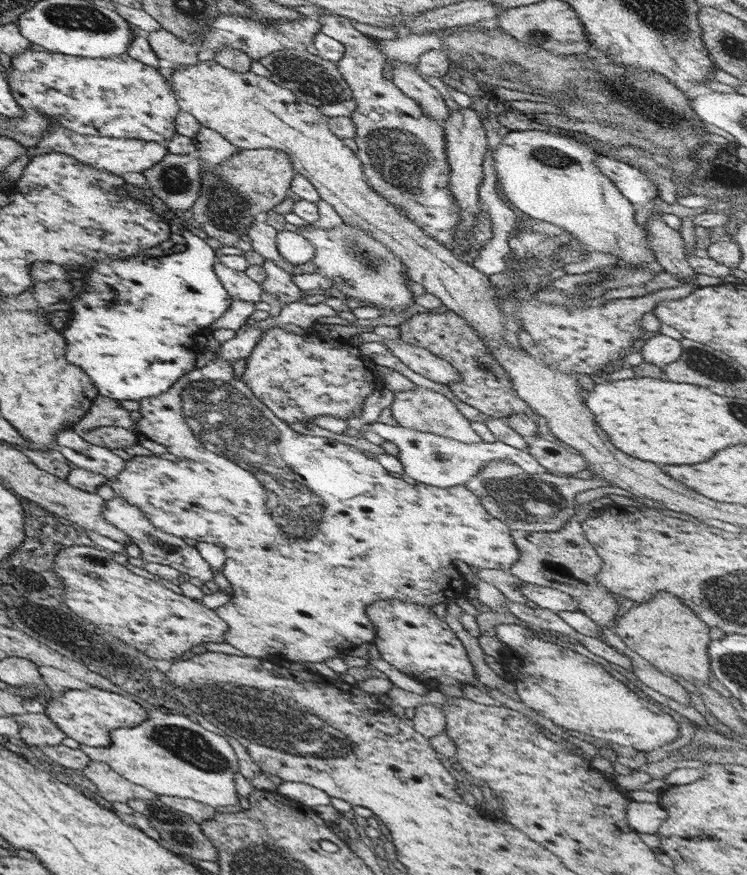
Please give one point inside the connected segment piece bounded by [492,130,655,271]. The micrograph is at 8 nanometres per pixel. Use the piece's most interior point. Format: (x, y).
(552, 178)

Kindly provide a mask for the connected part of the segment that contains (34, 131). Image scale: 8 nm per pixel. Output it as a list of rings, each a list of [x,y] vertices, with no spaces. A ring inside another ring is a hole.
[[[30,49],[22,50],[19,54],[10,58],[11,68],[4,69],[3,73],[7,70],[7,76],[5,82],[9,87],[9,92],[12,94],[13,100],[17,103],[18,108],[22,110],[20,117],[7,117],[7,123],[9,123],[9,129],[13,132],[19,132],[23,136],[37,136],[37,134],[45,135],[49,131],[49,127],[55,123],[71,131],[71,133],[86,134],[87,136],[101,136],[109,138],[134,138],[135,140],[145,140],[157,143],[165,143],[176,133],[174,130],[174,118],[178,115],[180,110],[176,101],[176,94],[172,85],[165,82],[163,76],[159,74],[157,69],[147,66],[142,62],[137,62],[134,58],[131,58],[127,53],[123,53],[117,56],[109,58],[87,58],[80,56],[71,56],[61,53],[41,52],[33,51]]]

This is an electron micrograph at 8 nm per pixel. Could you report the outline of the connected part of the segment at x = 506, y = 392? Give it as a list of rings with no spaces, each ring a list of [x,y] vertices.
[[[445,310],[442,313],[415,313],[399,328],[399,339],[403,343],[421,346],[429,353],[455,368],[460,380],[449,386],[450,391],[459,401],[482,410],[487,416],[505,418],[512,414],[527,414],[536,419],[535,412],[525,402],[522,402],[511,388],[511,379],[505,370],[489,356],[485,343],[471,330],[464,318],[453,311]]]

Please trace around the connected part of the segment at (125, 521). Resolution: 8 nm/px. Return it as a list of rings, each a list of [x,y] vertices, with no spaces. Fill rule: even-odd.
[[[114,495],[111,499],[104,500],[102,517],[105,522],[118,528],[121,532],[124,532],[125,536],[132,540],[137,548],[139,548],[141,552],[140,558],[144,563],[155,562],[155,564],[166,564],[178,570],[185,577],[193,576],[193,578],[198,578],[202,582],[212,580],[210,566],[204,561],[204,558],[197,552],[194,546],[189,546],[182,538],[177,538],[177,536],[167,534],[155,528],[147,520],[146,514],[141,509],[129,504],[119,495]]]

